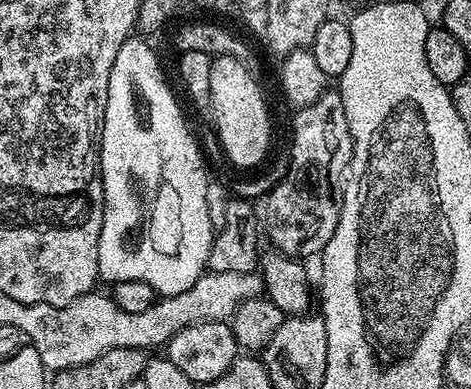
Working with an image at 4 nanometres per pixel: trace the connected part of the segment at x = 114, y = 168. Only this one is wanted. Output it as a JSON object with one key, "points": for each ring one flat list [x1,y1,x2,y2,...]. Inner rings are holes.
{"points":[[129,37,117,49,113,73,109,73,109,97,99,132,99,169,103,182,103,220,97,245,100,280,145,281,153,285,156,296,185,293,193,281,207,271,209,249,216,227,210,223,206,187,209,182,203,168,199,143,159,68,155,51,143,39]]}

